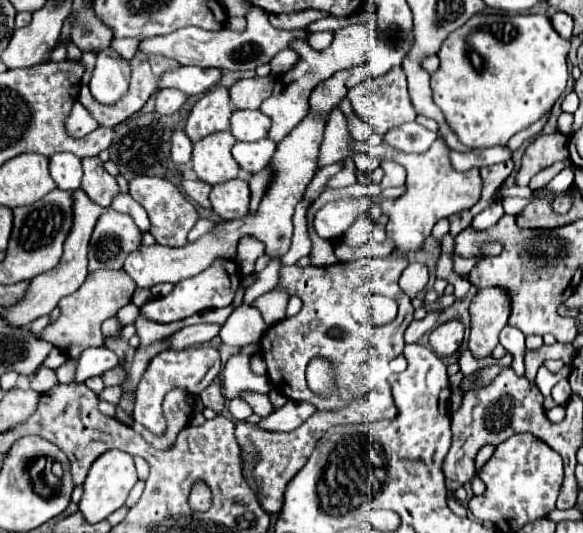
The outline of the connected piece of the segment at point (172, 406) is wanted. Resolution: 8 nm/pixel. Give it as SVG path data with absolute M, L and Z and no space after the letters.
M172 389L166 397L164 397L164 417L168 421L168 431L166 435L162 437L154 437L152 433L146 433L146 429L140 433L142 437L148 437L148 443L154 447L154 449L160 449L160 451L168 451L178 433L188 425L190 417L194 415L194 409L188 405L188 397L190 393L186 389Z

